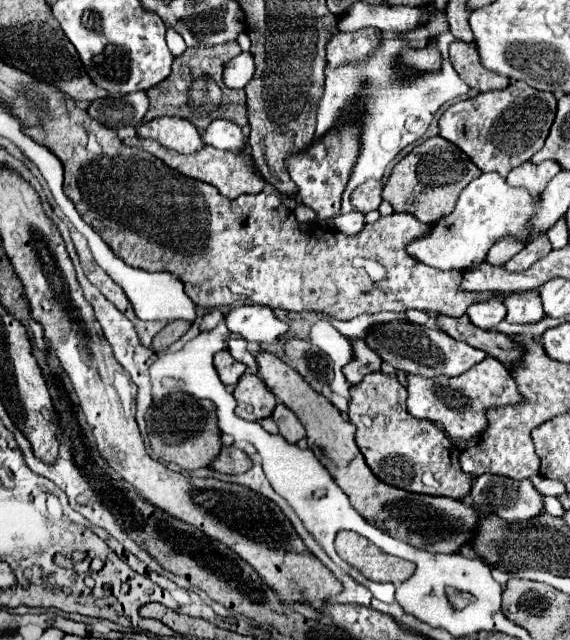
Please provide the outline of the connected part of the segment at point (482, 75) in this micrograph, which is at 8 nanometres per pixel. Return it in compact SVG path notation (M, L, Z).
M454 41L448 49L450 61L462 81L466 81L476 91L492 91L492 89L504 89L510 85L508 77L502 77L490 69L484 69L480 63L480 57L476 53L476 47L464 41Z

